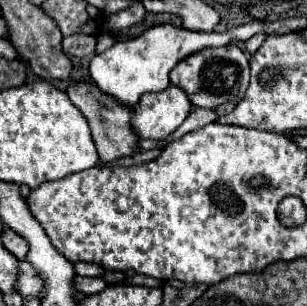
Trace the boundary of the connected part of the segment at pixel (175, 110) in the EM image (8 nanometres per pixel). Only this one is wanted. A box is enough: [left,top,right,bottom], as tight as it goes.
[129,85,193,139]

